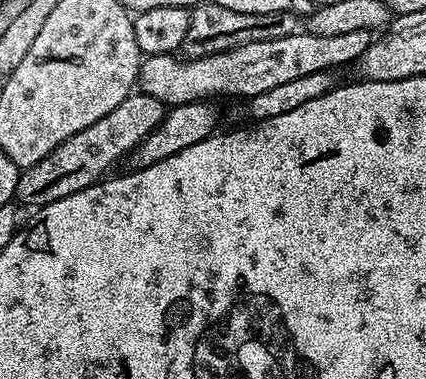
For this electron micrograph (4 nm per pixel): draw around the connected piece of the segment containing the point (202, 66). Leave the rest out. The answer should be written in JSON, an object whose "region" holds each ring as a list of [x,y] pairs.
{"region":[[[369,30],[344,32],[341,36],[317,36],[310,32],[296,32],[280,38],[270,38],[264,42],[246,42],[244,46],[235,46],[231,50],[206,54],[200,58],[182,58],[175,54],[148,54],[139,63],[137,86],[142,93],[161,100],[167,108],[186,102],[211,100],[214,99],[214,94],[236,94],[237,97],[243,98],[242,100],[250,100],[261,92],[269,92],[269,88],[289,84],[289,80],[297,80],[300,76],[310,76],[312,72],[322,70],[334,71],[335,66],[347,66],[350,62],[351,65],[358,63],[359,57],[370,48],[372,41],[373,34]]]}

